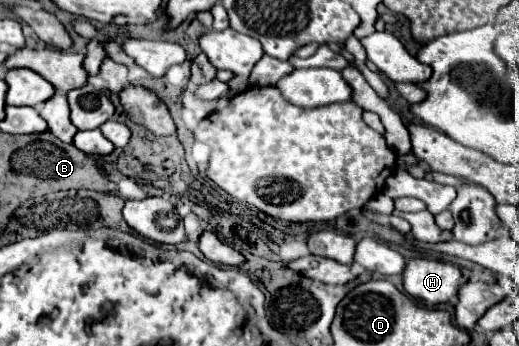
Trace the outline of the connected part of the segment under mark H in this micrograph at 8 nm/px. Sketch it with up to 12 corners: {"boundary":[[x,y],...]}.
{"boundary":[[410,259],[404,289],[426,307],[458,301],[462,273]]}

